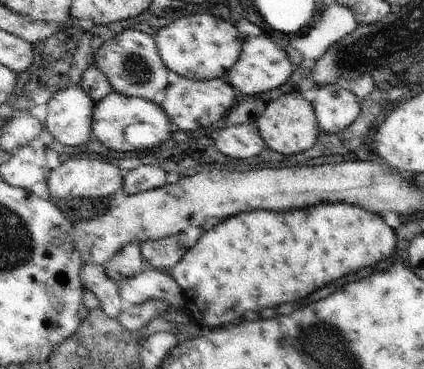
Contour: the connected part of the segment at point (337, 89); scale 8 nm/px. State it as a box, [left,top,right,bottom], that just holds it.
[312,83,360,133]

